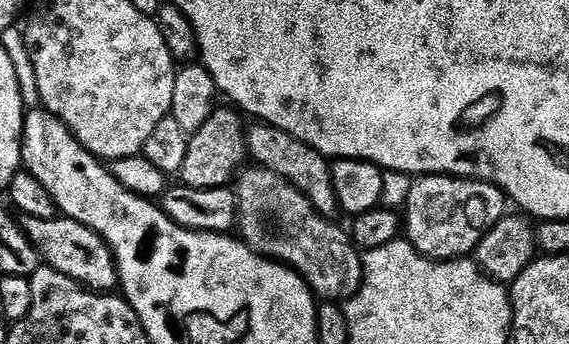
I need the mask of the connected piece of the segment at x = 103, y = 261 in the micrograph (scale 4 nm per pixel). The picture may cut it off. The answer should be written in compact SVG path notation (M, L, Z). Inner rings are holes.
M23 216L19 219L19 226L24 230L29 244L36 249L43 265L62 272L62 276L70 276L70 280L79 282L89 290L112 292L117 289L116 258L102 236L98 236L98 232L86 224L63 216L50 220L34 220L34 216Z

